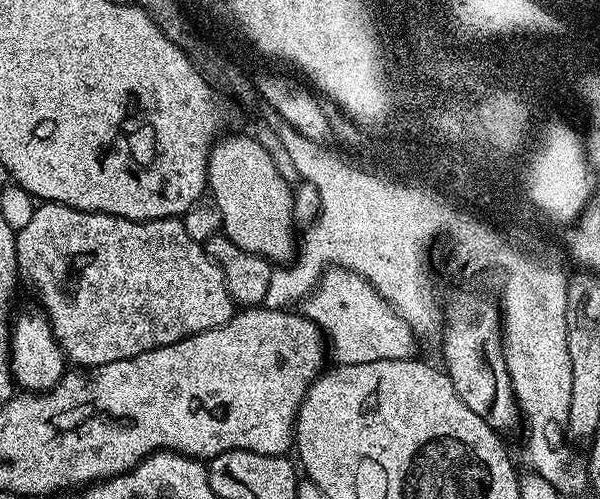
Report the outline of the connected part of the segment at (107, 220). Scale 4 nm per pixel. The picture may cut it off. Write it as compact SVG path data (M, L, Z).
M41 201L40 206L28 218L24 227L16 230L16 265L21 279L24 278L36 289L40 297L42 313L52 325L56 343L64 351L67 361L80 368L110 364L114 360L126 360L138 356L142 352L150 352L159 346L174 344L183 338L194 336L198 332L206 332L210 328L224 326L231 320L234 303L226 288L226 280L222 276L222 268L213 260L203 245L186 233L180 218L154 218L151 222L133 222L130 218L116 218L113 214L96 214L93 210L76 210L72 206L63 206L60 202Z

